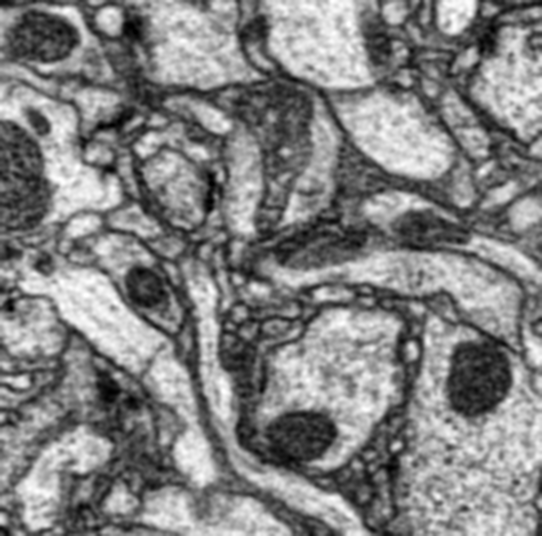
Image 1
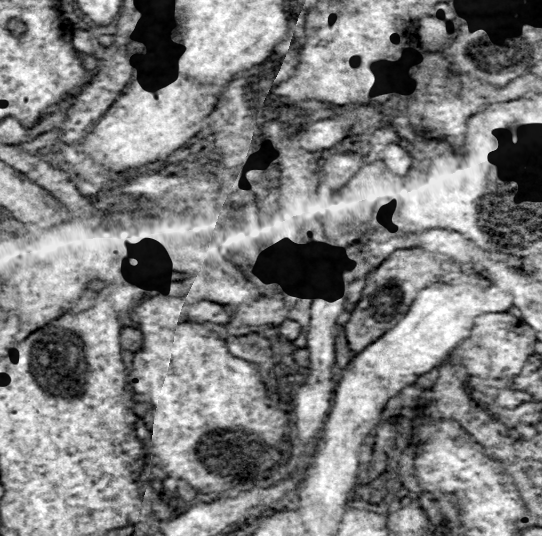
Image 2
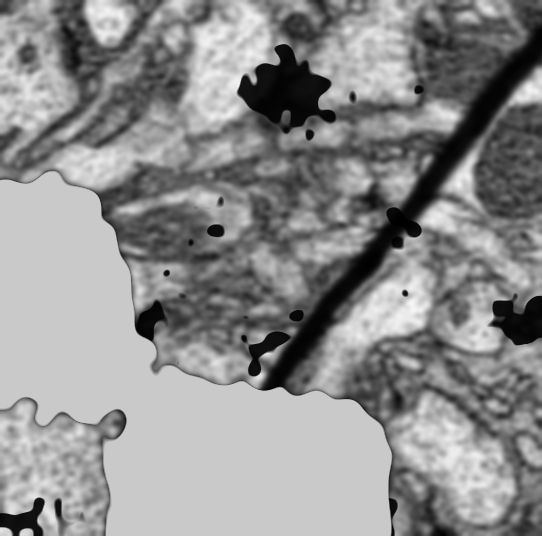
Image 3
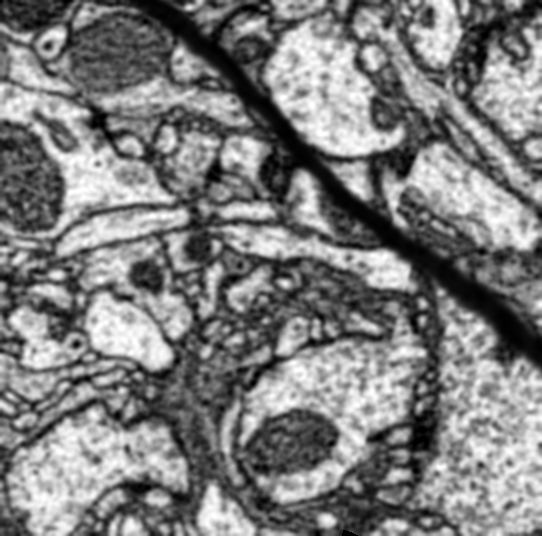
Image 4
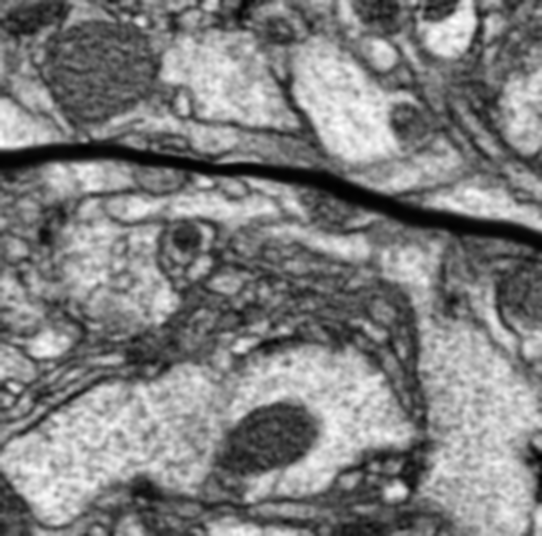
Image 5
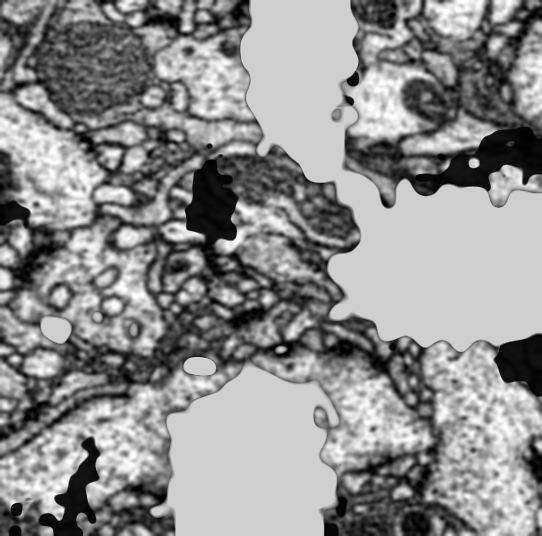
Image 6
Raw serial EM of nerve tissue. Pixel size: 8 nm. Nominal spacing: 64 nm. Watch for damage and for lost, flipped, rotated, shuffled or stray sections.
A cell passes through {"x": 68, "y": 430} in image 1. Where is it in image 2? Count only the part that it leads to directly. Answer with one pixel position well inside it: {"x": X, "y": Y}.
{"x": 451, "y": 463}

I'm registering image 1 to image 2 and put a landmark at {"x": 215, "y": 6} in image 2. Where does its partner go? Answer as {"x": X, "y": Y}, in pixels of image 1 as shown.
{"x": 338, "y": 22}

